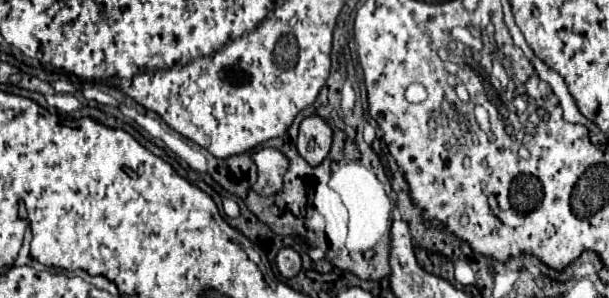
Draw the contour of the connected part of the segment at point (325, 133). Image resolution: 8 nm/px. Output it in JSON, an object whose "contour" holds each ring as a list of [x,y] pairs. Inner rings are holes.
{"contour":[[[315,115],[307,117],[299,127],[297,153],[309,165],[319,165],[331,149],[331,139],[333,139],[333,131],[321,117]]]}

